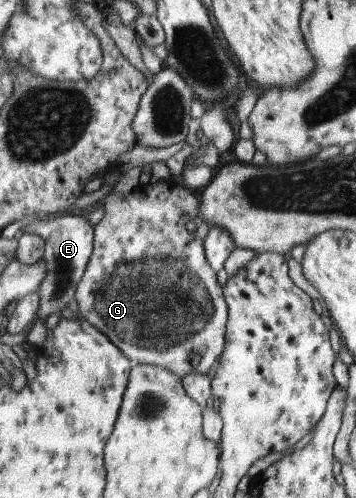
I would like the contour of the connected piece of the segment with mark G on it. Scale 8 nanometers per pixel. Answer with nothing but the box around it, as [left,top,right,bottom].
[75,180,228,377]

